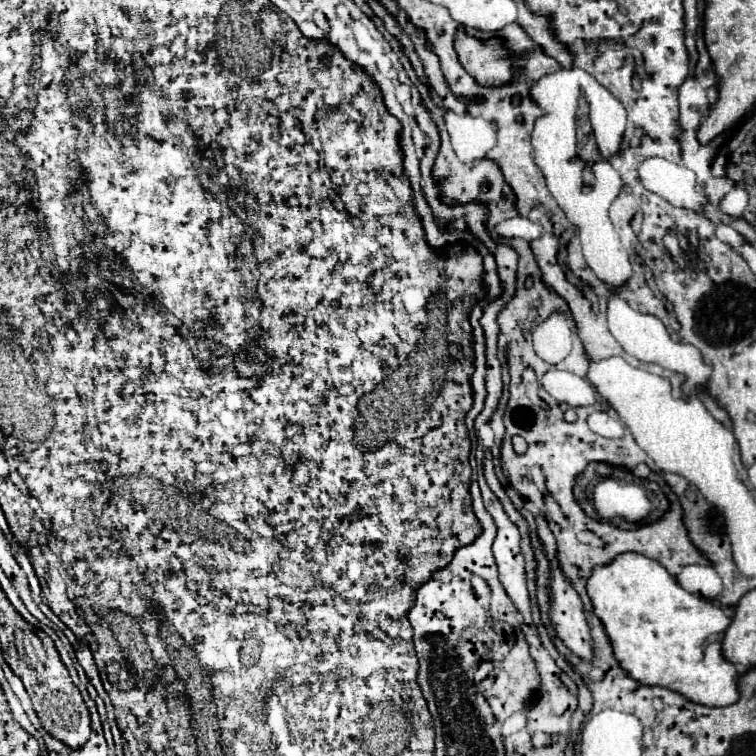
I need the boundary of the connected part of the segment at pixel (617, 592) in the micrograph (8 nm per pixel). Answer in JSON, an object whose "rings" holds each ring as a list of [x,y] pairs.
{"rings":[[[634,553],[618,555],[614,563],[606,567],[596,567],[592,571],[592,577],[588,579],[586,589],[594,603],[594,613],[602,619],[606,627],[618,663],[632,679],[644,685],[668,687],[682,693],[686,699],[708,707],[726,707],[740,699],[738,683],[742,673],[722,655],[724,631],[732,623],[732,617],[728,615],[728,611],[724,613],[718,603],[702,595],[684,591],[680,583],[658,561]]]}

